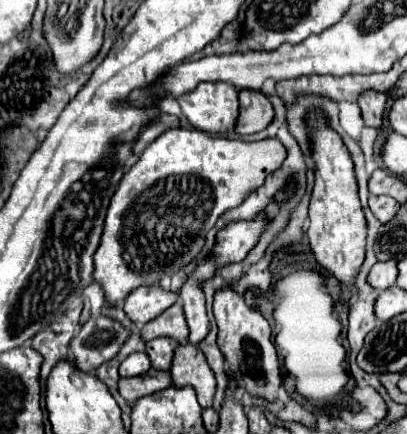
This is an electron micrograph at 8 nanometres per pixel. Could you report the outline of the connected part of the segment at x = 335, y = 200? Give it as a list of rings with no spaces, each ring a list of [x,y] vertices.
[[[320,114],[310,118],[310,126],[316,128],[314,140],[314,162],[316,162],[316,184],[310,198],[310,228],[308,240],[318,266],[332,272],[342,286],[342,302],[350,302],[358,296],[356,276],[366,260],[366,238],[368,224],[360,208],[358,184],[354,178],[352,158],[342,144],[340,136],[332,132]]]

